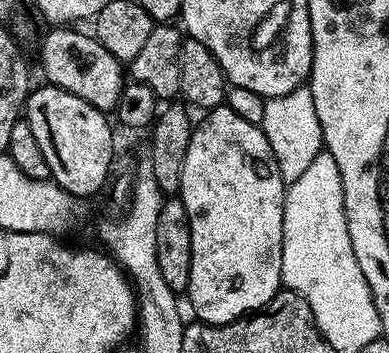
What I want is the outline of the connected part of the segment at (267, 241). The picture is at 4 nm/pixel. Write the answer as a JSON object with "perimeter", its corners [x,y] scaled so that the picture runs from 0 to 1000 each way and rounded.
{"perimeter":[[[578,295],[537,314],[522,334],[530,337],[512,357],[506,348],[488,371],[483,442],[473,442],[468,535],[463,541],[463,558],[483,601],[483,623],[494,646],[494,771],[488,773],[483,847],[488,844],[488,867],[499,875],[496,898],[506,909],[532,912],[540,924],[573,924],[607,909],[609,901],[627,901],[638,890],[681,873],[725,810],[725,649],[730,646],[738,518],[725,513],[720,476],[710,465],[710,442],[699,442],[699,419],[689,408],[671,357],[638,351],[638,340],[617,340],[617,329],[607,329],[607,317],[596,317],[596,306]]]}

